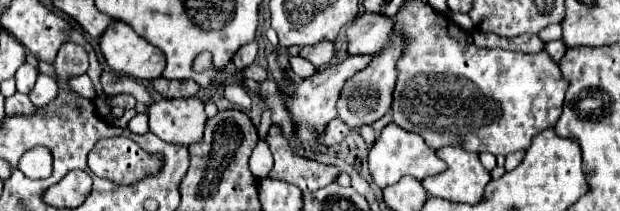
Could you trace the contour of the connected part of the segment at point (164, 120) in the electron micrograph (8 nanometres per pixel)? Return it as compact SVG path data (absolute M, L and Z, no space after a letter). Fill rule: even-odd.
M162 98L150 106L148 118L152 134L166 142L182 146L198 142L208 120L204 112L204 102L200 98Z

